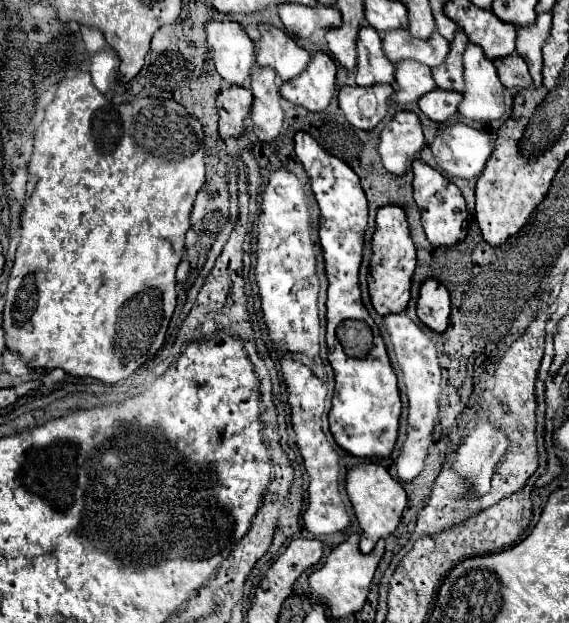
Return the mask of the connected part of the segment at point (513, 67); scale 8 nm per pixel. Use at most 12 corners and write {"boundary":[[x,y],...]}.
{"boundary":[[517,53],[497,59],[501,83],[507,89],[531,85],[527,65]]}

